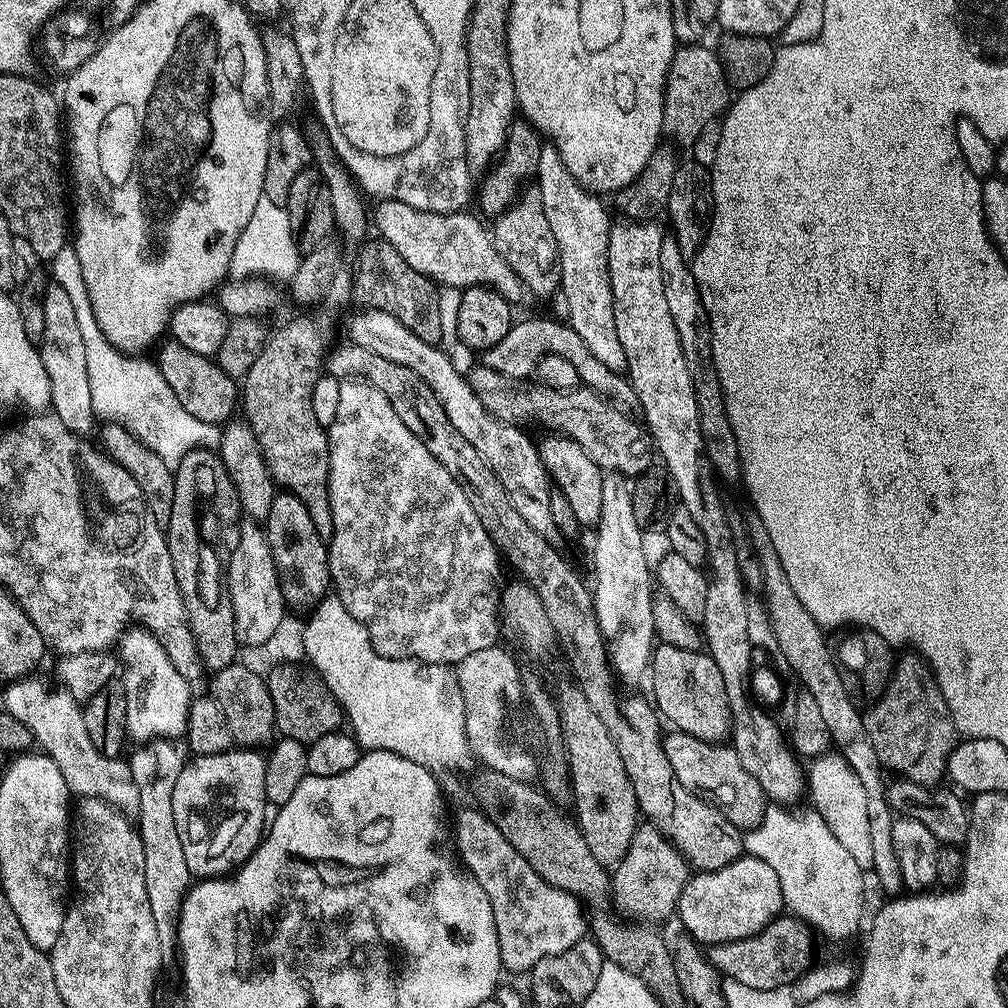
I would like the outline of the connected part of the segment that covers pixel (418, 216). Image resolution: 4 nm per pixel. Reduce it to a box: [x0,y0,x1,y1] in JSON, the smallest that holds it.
[374,200,530,306]

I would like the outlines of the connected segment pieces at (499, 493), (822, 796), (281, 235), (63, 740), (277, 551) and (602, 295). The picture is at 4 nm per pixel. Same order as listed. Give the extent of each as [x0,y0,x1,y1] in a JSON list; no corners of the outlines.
[[327,342,745,872],[806,754,874,869],[228,196,301,282],[3,674,138,814],[262,491,332,608],[534,146,626,373]]

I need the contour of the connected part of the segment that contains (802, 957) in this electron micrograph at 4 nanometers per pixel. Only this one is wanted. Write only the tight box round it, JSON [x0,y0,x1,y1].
[706,914,813,990]

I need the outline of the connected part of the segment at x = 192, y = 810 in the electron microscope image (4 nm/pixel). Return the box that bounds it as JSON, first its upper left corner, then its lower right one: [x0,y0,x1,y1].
[172,746,270,877]

